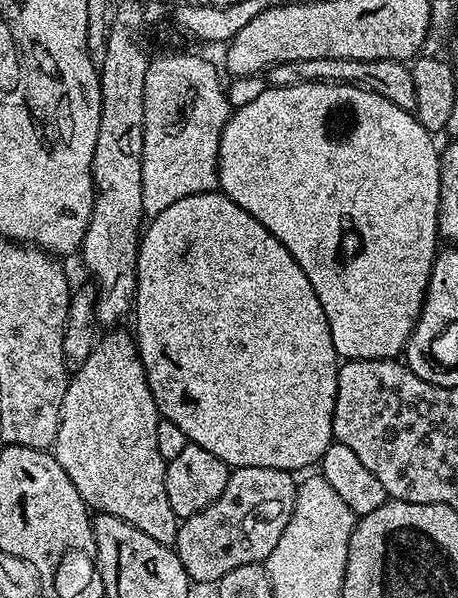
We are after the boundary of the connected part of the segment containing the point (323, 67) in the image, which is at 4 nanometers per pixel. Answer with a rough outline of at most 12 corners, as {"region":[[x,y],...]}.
{"region":[[311,58],[269,67],[272,87],[339,82],[414,109],[409,66],[396,59]]}

